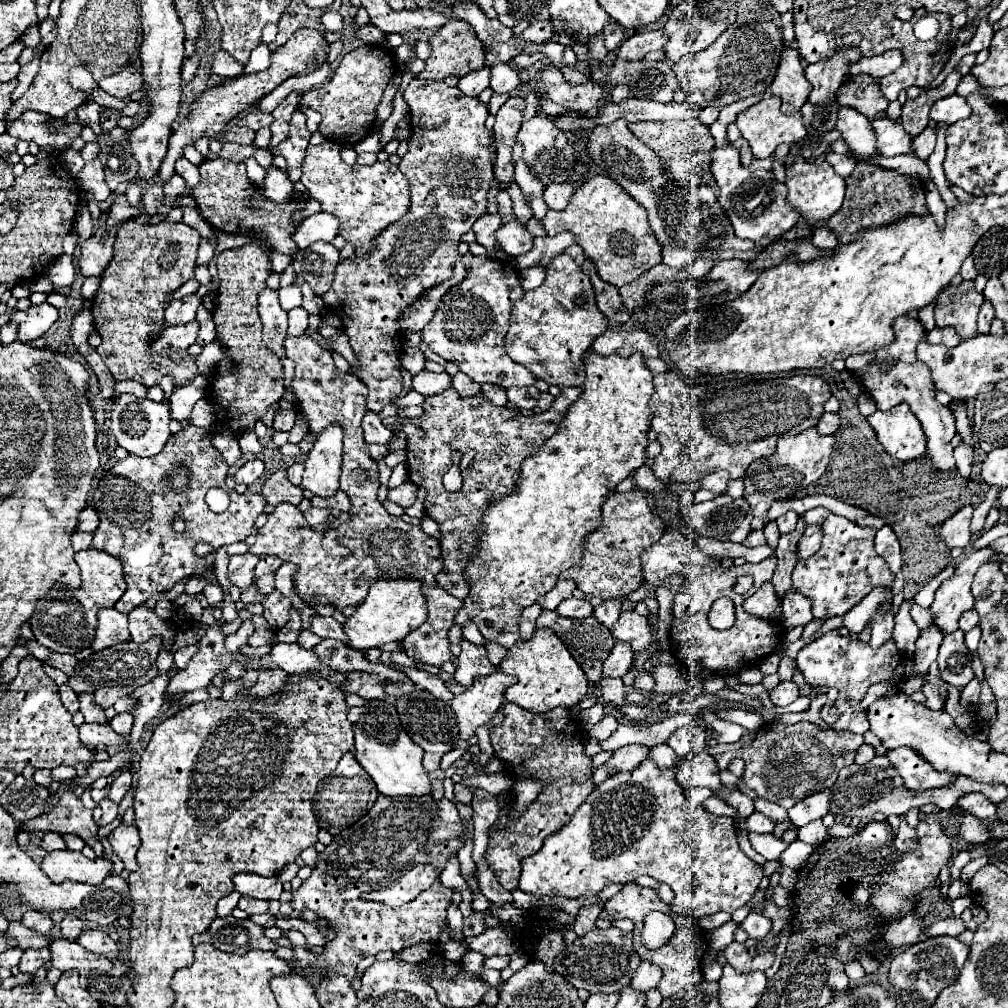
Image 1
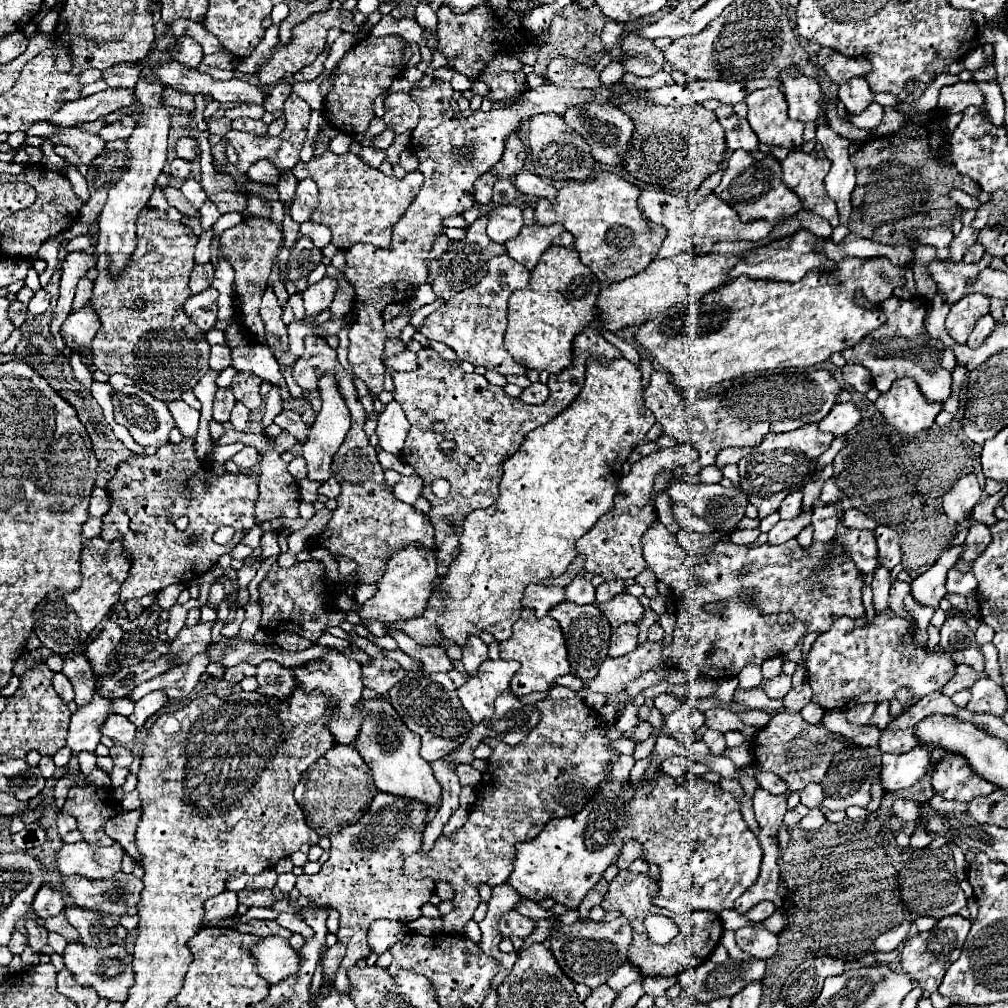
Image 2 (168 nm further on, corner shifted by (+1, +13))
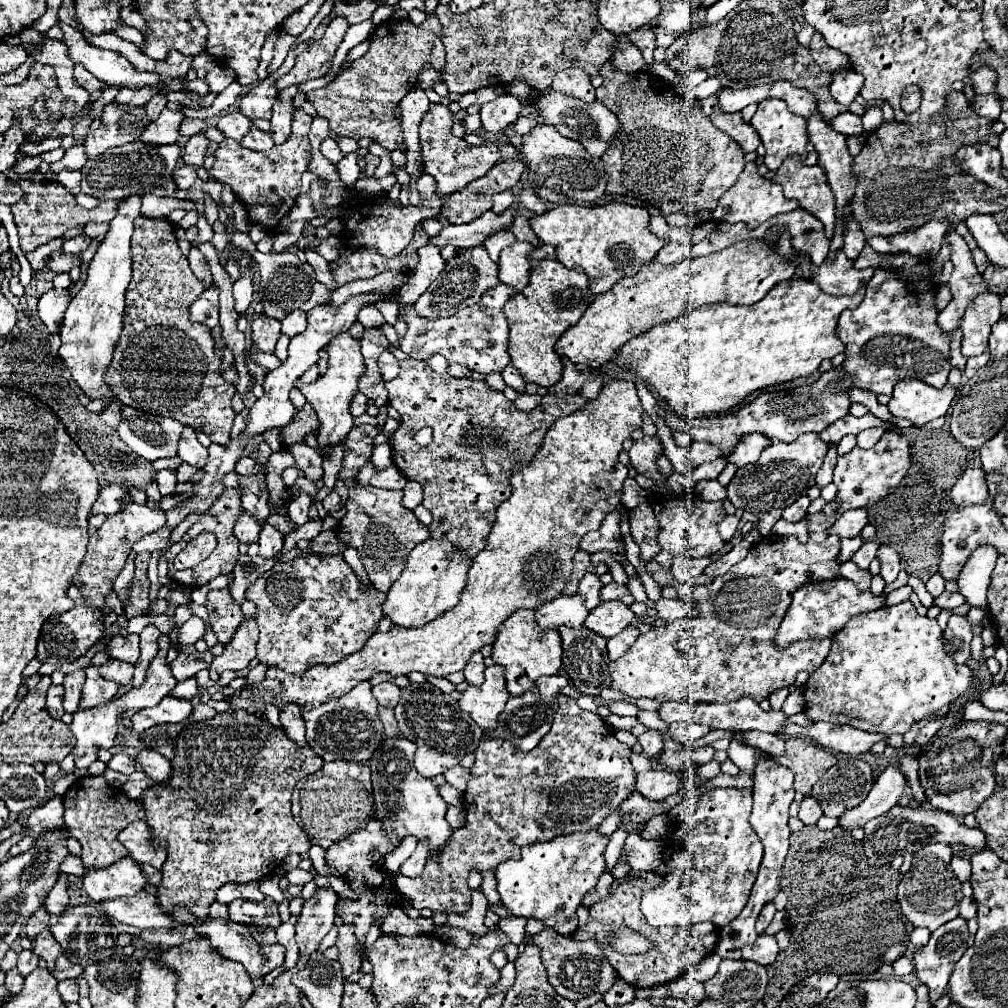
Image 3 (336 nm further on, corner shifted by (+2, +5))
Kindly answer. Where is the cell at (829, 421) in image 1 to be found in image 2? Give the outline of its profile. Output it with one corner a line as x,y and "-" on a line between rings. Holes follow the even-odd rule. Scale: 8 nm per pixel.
847,402
847,404
837,404
831,410
831,414
827,414
827,418
823,418
819,422
819,430
829,432
833,436
839,436
839,434
853,430
859,422
861,422
859,408
853,402

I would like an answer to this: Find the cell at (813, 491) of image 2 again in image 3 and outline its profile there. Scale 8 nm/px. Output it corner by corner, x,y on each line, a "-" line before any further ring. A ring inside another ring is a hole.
830,446
830,448
828,448
828,454
826,454
826,458
824,458
824,464
822,464
822,468
818,470
818,474
816,474
816,486
818,486
818,488
824,488
826,484
832,482
834,462
836,462
836,446

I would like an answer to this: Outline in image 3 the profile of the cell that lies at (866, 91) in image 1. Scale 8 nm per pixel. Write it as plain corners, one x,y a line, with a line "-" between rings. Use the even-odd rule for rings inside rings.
814,34
812,44
810,44
810,52
814,62
824,70
824,72
838,72
842,68
848,68
850,60
846,58
846,54
842,54
840,50
834,50
830,46
826,46
824,38
820,34

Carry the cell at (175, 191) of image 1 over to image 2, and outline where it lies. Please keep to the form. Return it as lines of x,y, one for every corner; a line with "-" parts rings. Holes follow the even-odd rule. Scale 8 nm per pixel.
177,158
169,164
169,174
173,178
183,178
185,180
189,176
189,172
191,172
191,162
181,162
181,158

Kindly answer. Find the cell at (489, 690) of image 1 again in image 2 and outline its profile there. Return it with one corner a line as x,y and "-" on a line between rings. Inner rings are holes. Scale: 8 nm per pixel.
485,660
477,672
459,690
457,696
463,708
469,712
473,724
491,718
495,698
509,688
513,674
519,670
519,662
507,660

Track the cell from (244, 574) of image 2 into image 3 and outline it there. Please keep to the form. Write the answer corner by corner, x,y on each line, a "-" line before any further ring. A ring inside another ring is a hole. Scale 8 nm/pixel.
242,622
236,628
234,638
226,644
224,652
216,656
210,664
210,670
222,674
226,670
244,670
256,658
256,642
258,642
258,626
256,622

